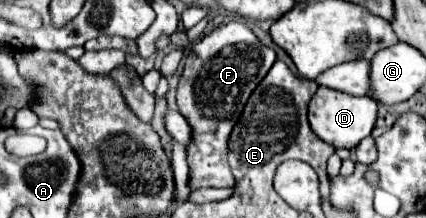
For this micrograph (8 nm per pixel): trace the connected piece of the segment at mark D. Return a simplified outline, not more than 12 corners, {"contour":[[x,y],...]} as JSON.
{"contour":[[319,88],[309,124],[319,140],[355,148],[377,120],[377,104]]}

